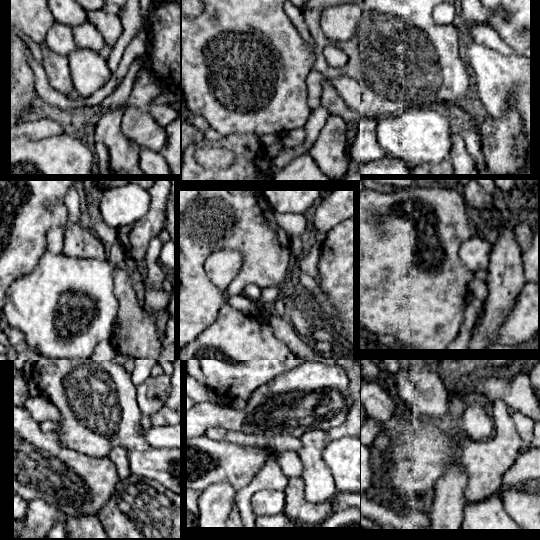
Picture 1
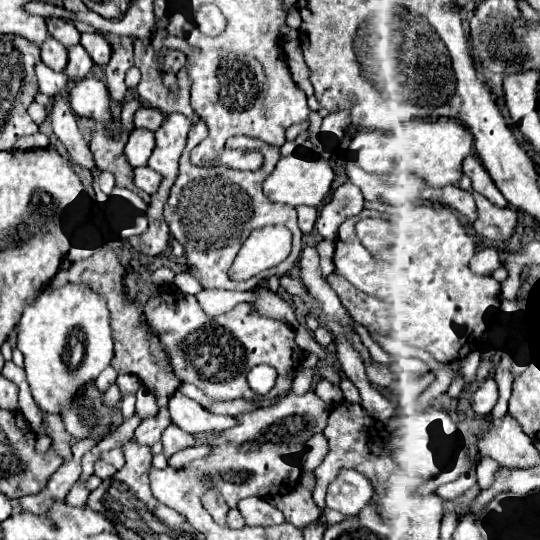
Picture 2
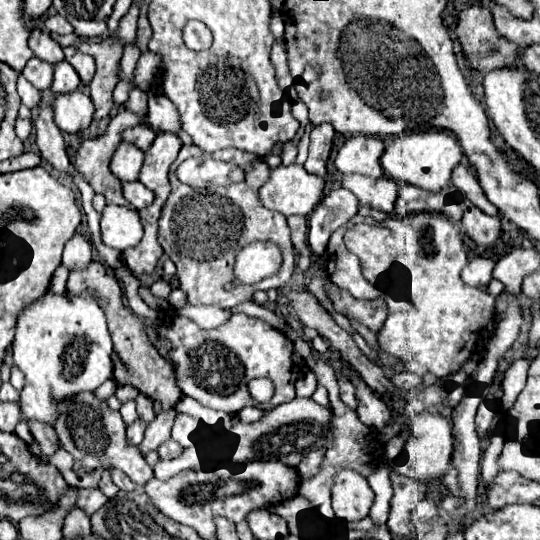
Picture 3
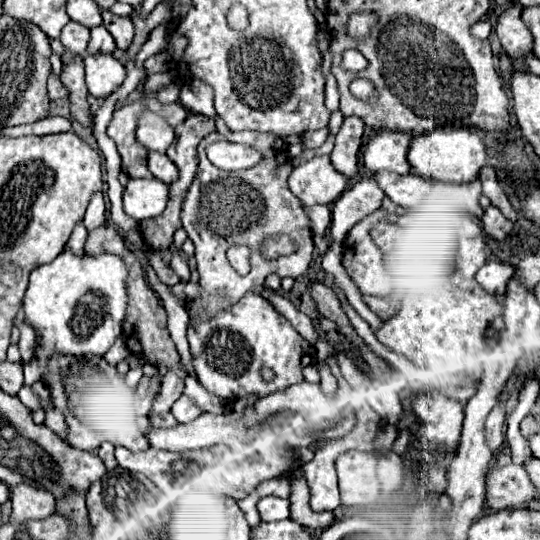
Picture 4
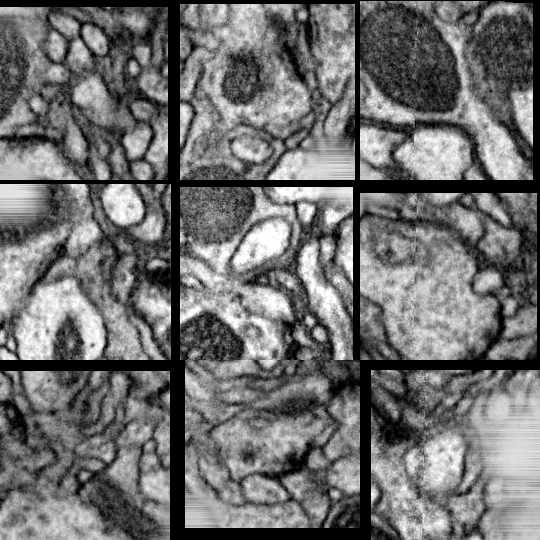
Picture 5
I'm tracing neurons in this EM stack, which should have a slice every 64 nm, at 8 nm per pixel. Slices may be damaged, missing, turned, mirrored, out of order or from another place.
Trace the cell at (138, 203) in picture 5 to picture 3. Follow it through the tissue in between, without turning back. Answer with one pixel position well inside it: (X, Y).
(122, 229)

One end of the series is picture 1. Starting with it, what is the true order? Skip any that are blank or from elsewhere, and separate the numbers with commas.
1, 4, 3, 2, 5

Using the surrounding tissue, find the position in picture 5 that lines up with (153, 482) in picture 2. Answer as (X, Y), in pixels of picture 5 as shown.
(143, 478)

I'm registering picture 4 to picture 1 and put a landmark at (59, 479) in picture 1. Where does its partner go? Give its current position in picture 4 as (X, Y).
(47, 471)

